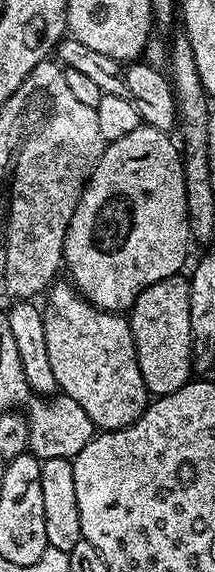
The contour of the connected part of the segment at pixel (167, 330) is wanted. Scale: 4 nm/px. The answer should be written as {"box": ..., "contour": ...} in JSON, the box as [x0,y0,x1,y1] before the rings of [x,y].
{"box":[128,274,192,397],"contour":[[[179,274],[172,278],[164,278],[164,282],[156,282],[148,286],[128,309],[128,319],[132,338],[136,342],[136,358],[140,362],[140,374],[146,383],[146,391],[151,397],[167,396],[180,386],[190,383],[192,379],[192,321],[188,310],[190,301],[190,282],[185,275]]]}

